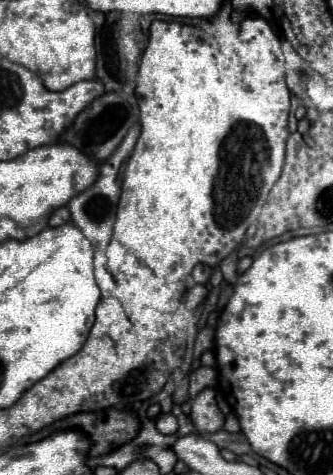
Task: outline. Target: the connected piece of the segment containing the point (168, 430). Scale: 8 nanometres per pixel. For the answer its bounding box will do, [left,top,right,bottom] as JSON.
[157,413,177,435]

